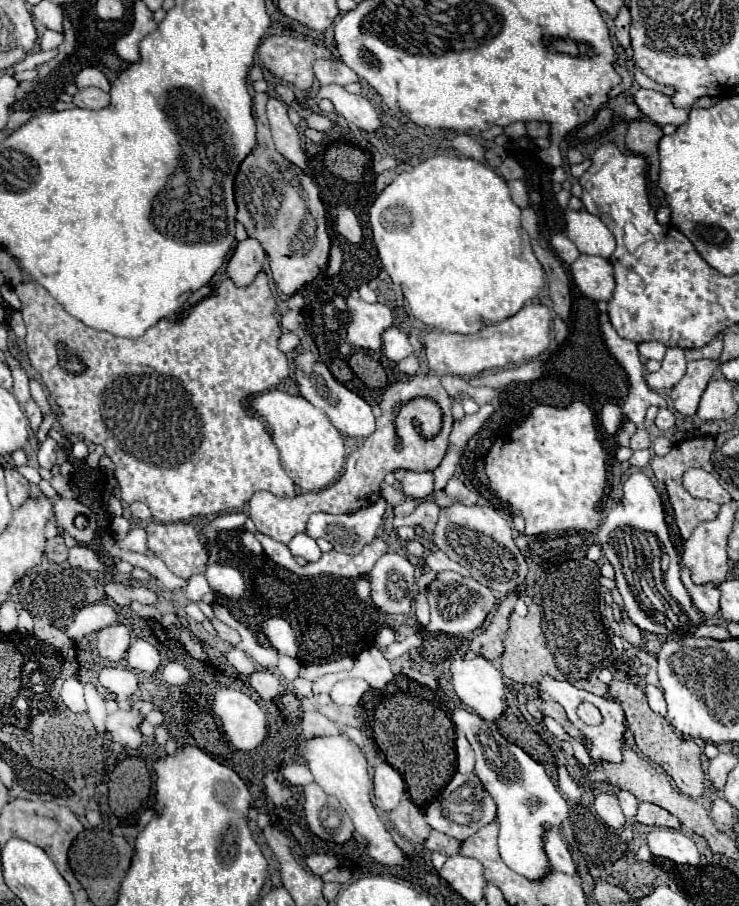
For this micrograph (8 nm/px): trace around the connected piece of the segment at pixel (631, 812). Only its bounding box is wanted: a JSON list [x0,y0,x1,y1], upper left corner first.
[616,790,638,818]

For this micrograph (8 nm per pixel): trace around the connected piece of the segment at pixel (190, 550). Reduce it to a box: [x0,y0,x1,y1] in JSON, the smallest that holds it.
[146,522,206,578]

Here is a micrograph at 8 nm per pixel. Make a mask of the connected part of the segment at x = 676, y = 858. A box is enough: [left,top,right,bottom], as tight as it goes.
[648,828,700,864]

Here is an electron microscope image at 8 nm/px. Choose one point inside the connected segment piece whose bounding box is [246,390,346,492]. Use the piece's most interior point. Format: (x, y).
(312, 452)

